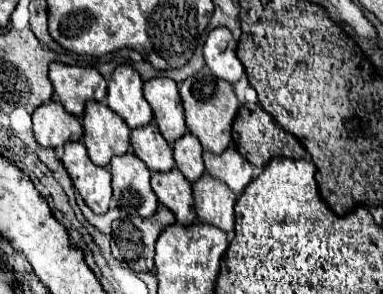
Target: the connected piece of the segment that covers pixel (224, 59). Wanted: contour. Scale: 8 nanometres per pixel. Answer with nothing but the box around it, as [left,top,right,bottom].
[203,27,243,83]

